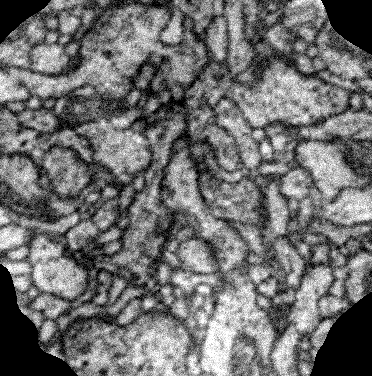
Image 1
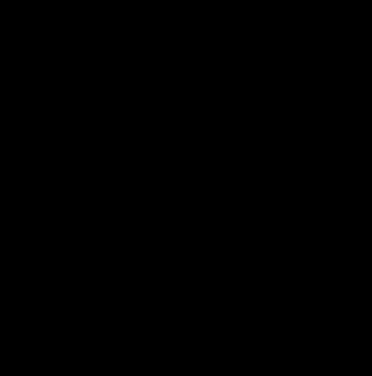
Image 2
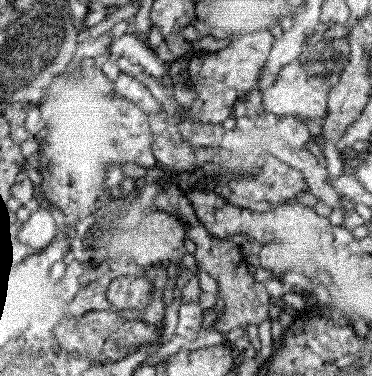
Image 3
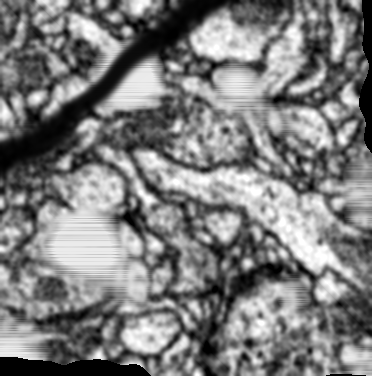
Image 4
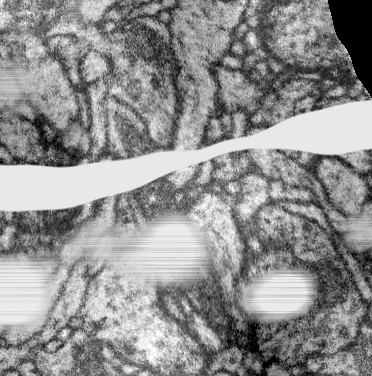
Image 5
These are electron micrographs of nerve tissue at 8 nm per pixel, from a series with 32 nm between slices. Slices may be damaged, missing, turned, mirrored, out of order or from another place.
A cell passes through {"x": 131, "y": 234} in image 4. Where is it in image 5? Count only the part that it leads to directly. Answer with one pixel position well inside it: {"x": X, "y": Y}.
{"x": 254, "y": 186}

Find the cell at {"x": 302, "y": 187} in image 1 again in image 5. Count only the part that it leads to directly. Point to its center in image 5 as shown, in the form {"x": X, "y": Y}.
{"x": 92, "y": 69}

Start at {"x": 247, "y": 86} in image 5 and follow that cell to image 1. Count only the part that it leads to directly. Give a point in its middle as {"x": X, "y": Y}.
{"x": 192, "y": 255}

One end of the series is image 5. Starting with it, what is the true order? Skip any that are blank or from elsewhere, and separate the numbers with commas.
5, 4, 3, 1

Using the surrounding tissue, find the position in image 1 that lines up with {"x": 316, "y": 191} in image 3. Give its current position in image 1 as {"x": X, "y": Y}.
{"x": 265, "y": 242}

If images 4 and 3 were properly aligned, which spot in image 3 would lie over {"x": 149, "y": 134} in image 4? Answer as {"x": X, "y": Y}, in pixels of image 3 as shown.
{"x": 210, "y": 180}

